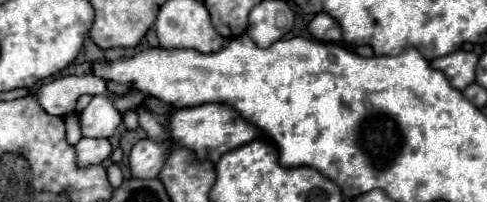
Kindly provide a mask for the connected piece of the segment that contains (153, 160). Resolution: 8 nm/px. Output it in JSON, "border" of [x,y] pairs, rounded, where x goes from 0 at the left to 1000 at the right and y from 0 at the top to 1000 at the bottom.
{"border":[[[306,683],[285,693],[273,723],[269,762],[265,762],[265,842],[269,842],[269,871],[281,881],[281,891],[322,881],[326,842],[335,832],[339,733],[343,733],[343,713],[314,703]]]}

